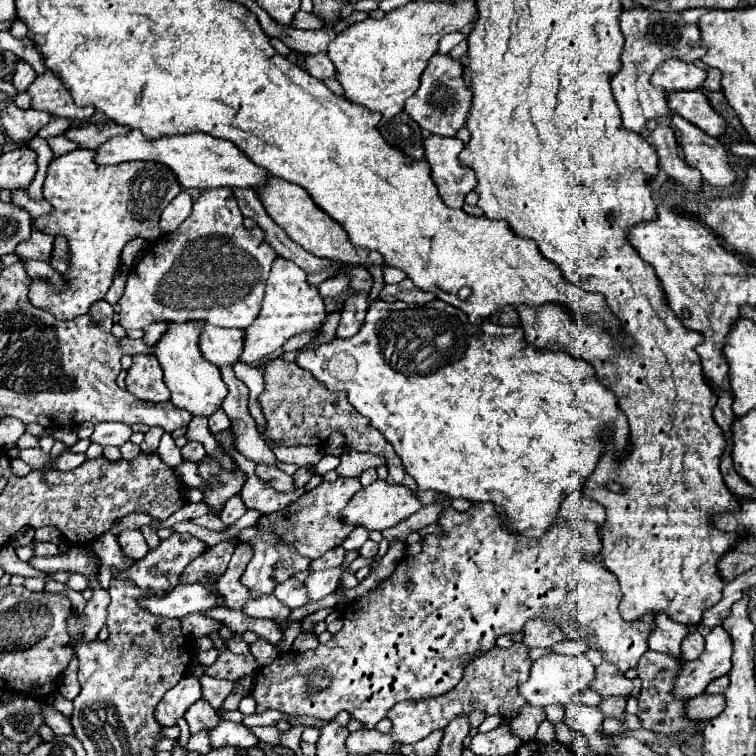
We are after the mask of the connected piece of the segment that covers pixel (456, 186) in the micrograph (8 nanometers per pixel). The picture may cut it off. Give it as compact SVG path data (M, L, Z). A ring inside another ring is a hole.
M431 135L423 141L423 147L425 157L431 165L431 177L437 183L445 205L461 209L467 193L473 191L477 185L473 169L461 165L459 161L459 153L465 145L457 137Z

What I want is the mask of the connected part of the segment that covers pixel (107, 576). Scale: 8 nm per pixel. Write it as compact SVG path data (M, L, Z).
M109 531L105 535L101 535L101 539L97 539L93 543L93 549L95 549L97 557L103 561L99 581L104 589L109 589L113 570L124 570L135 563L135 559L127 557L121 551L121 545L117 543L117 539Z

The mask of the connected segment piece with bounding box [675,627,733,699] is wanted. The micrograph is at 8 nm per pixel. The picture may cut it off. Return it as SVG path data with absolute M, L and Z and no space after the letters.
M723 627L711 629L711 633L705 637L703 655L695 661L683 663L685 667L681 669L681 675L677 675L675 681L675 695L683 699L701 695L713 679L729 673L731 655L733 641L729 639L729 633Z

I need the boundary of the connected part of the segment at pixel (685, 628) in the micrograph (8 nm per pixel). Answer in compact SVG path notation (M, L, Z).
M657 613L655 627L649 635L649 649L679 655L681 643L687 637L687 633L689 633L689 625L681 625L669 619L665 613Z

